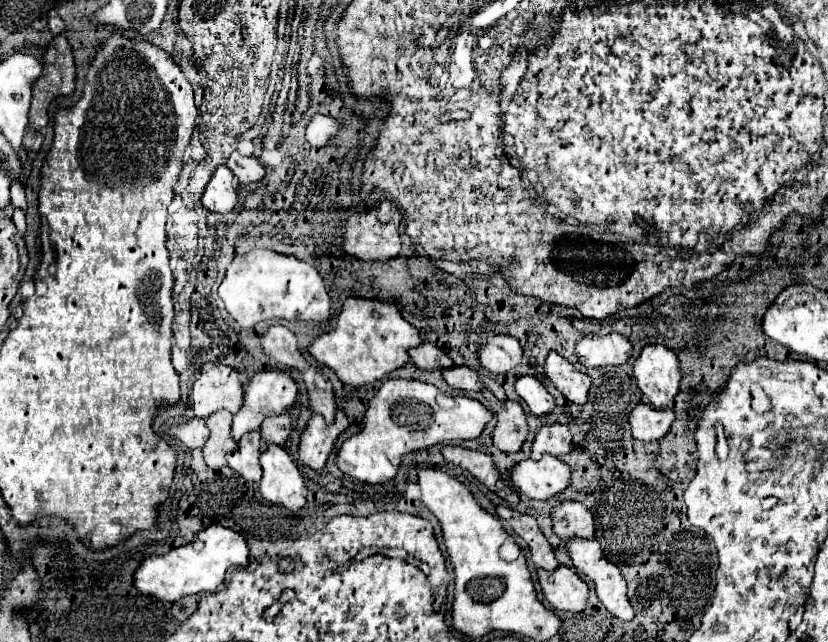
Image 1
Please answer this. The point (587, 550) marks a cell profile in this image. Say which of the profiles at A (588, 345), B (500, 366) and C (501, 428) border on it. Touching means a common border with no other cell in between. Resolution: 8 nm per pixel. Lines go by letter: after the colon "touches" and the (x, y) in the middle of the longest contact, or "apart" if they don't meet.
A: apart
B: apart
C: apart

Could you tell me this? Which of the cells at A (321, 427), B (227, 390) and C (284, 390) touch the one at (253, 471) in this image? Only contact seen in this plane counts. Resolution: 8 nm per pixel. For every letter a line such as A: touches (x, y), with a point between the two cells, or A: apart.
A: apart
B: apart
C: touches (247, 433)

